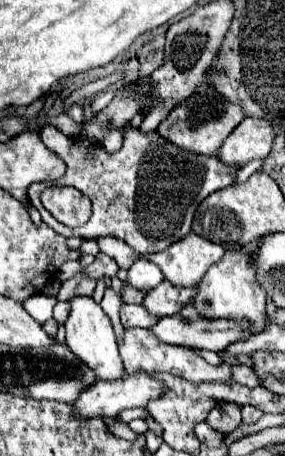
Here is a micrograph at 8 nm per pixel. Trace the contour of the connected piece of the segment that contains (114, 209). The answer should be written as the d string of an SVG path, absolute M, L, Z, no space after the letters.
M45 125L39 131L41 141L67 165L67 173L51 185L69 185L89 197L93 203L89 223L75 229L59 223L41 203L41 193L47 189L47 183L31 183L29 201L35 209L39 209L41 219L63 237L97 239L113 235L131 245L137 253L149 255L163 251L171 243L189 235L193 215L201 201L207 195L229 187L237 171L223 167L223 163L215 157L197 157L189 151L179 151L179 147L167 143L155 131L151 135L139 135L139 129L131 129L127 125L123 133L123 147L117 153L109 155L105 149L97 149L93 157L89 157L81 135L69 139L53 125Z

